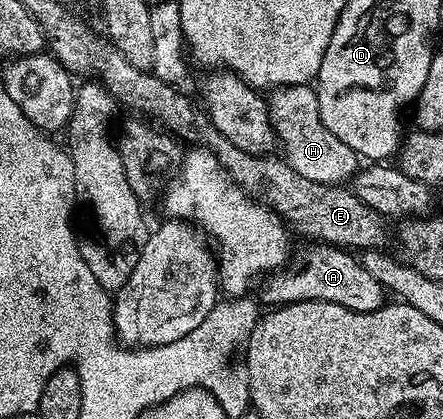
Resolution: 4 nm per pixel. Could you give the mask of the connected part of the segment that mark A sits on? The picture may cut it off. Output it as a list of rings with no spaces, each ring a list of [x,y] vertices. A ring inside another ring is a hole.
[[[332,245],[309,246],[313,247],[303,248],[298,255],[296,252],[284,267],[260,280],[259,299],[262,304],[284,305],[318,299],[338,303],[359,313],[367,313],[385,306],[387,302],[385,288],[379,281],[375,281],[375,277],[371,277],[371,273],[367,273],[367,269],[356,254]]]

